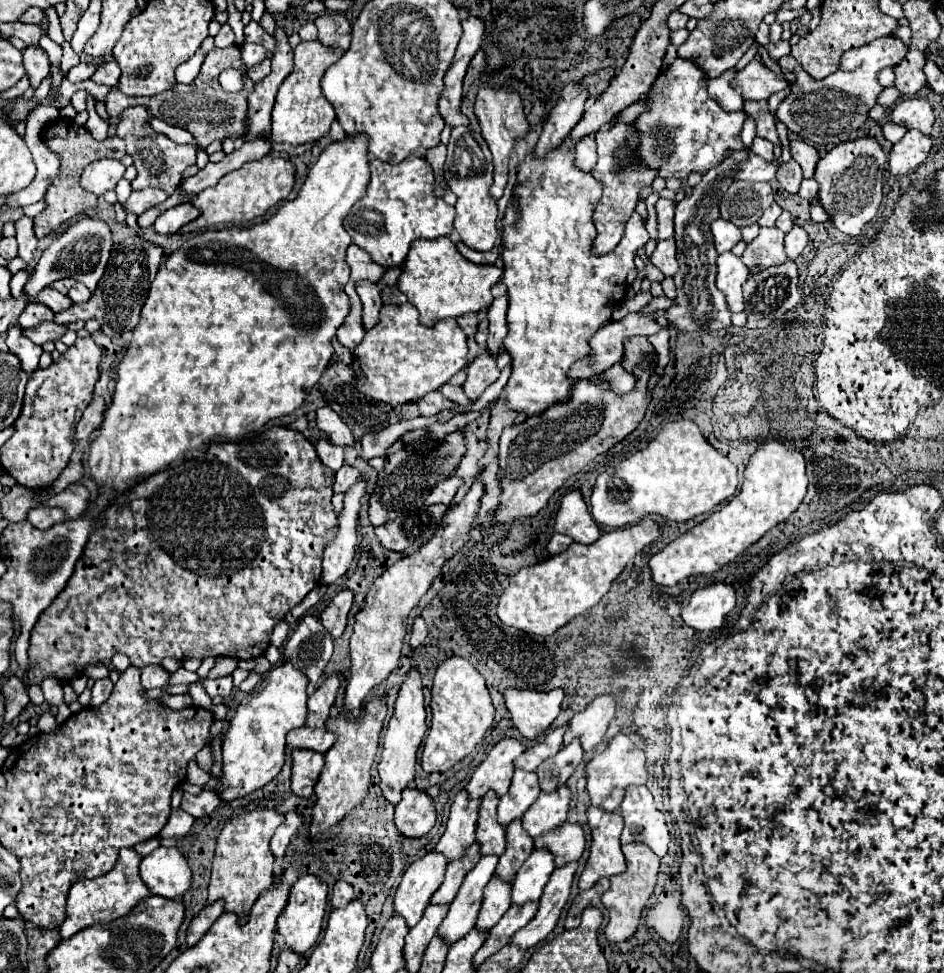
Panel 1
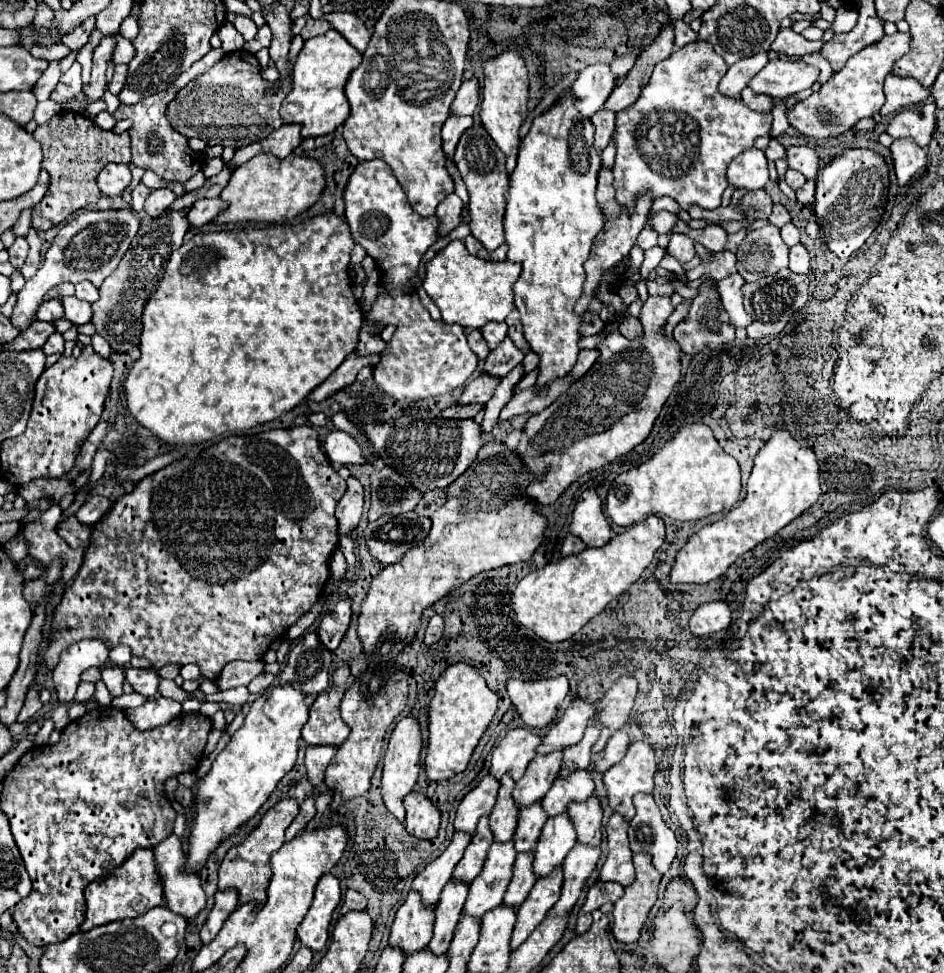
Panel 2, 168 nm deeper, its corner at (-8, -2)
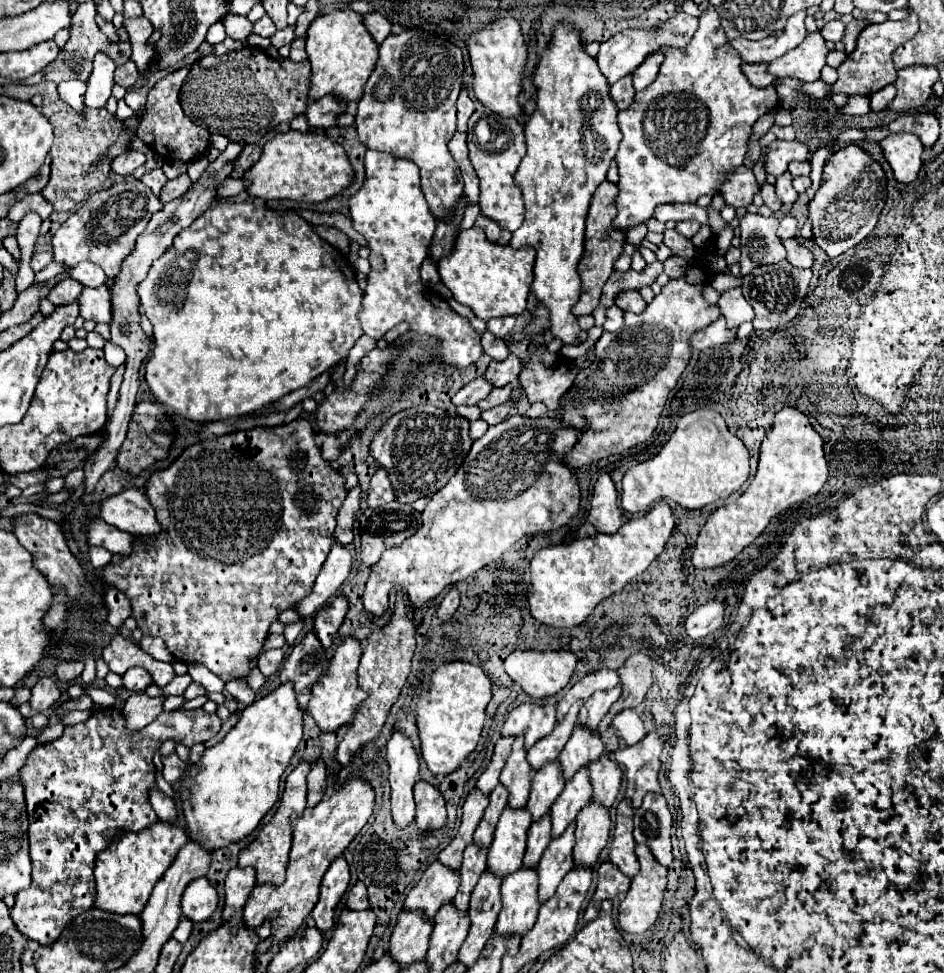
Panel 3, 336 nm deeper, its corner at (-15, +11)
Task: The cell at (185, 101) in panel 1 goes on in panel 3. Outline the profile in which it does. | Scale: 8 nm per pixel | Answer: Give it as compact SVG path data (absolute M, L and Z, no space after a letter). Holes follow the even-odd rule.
M246 47L226 55L204 55L190 67L180 91L184 113L210 133L228 137L234 143L250 145L284 121L304 113L308 105L310 61L276 61L258 47ZM208 77L208 89L206 79ZM202 87L202 89L200 89ZM300 97L300 99L298 99Z

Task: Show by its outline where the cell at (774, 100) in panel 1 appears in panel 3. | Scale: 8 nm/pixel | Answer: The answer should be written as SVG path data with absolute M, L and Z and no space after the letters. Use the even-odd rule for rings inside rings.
M786 171L786 173L782 173L780 177L776 177L776 193L778 193L778 197L782 199L782 203L786 205L786 207L790 207L796 199L798 199L798 193L796 193L796 189L792 187L792 175Z

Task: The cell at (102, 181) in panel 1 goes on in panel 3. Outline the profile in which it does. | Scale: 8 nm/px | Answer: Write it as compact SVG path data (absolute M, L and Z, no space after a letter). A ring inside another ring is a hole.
M126 151L126 153L118 155L116 159L112 159L112 171L126 177L126 175L132 175L136 167L144 165L144 161L146 161L144 153L138 153L138 151Z

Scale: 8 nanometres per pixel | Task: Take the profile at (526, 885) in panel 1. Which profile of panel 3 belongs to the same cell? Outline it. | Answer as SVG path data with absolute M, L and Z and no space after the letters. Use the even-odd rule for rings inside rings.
M582 767L564 787L560 797L550 807L552 815L552 837L564 833L564 829L576 819L576 813L592 799L592 785L588 767Z

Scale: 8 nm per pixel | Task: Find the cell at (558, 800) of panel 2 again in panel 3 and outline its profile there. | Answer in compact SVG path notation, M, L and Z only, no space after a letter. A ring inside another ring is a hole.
M578 725L574 729L574 735L570 737L568 745L562 749L558 761L562 763L562 771L564 771L564 779L572 777L572 773L576 773L580 767L588 765L590 761L594 761L596 757L600 757L600 753L604 751L604 743L600 733L592 731L586 725Z

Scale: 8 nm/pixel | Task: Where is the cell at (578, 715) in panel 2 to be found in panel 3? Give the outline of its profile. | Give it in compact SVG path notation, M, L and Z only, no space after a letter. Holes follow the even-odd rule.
M602 667L602 669L598 669L598 671L594 671L594 673L588 673L588 675L584 675L578 683L574 683L568 691L566 691L566 695L560 699L560 703L558 703L558 721L562 721L564 719L564 715L568 713L568 709L570 709L570 705L574 703L574 701L586 701L596 689L610 689L610 687L616 687L618 685L618 671L616 669L608 669L608 667Z

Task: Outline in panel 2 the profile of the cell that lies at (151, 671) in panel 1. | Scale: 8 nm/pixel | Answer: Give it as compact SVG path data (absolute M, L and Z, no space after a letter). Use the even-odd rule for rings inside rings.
M127 668L125 678L131 682L133 690L143 696L155 696L159 688L159 674L157 670L145 670L145 668Z

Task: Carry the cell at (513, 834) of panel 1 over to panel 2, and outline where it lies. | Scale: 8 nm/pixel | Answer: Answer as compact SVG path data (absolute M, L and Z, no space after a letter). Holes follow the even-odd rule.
M537 802L537 806L529 806L529 810L519 810L519 824L513 836L513 844L517 852L533 852L541 830L545 826L545 812L541 810L541 804Z

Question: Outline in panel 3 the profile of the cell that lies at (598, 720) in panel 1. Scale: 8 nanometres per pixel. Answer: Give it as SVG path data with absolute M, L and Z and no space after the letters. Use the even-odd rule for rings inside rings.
M634 653L632 657L628 657L628 661L620 669L620 683L622 683L622 695L600 721L598 725L600 733L608 729L614 715L618 715L622 709L636 707L642 703L646 691L652 685L652 659L644 653Z

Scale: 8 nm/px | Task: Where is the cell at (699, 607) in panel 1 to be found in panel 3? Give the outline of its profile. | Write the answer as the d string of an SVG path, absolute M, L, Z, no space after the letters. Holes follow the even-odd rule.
M708 601L700 605L692 615L688 615L684 627L688 637L702 639L708 633L716 631L724 621L724 603L720 601Z

